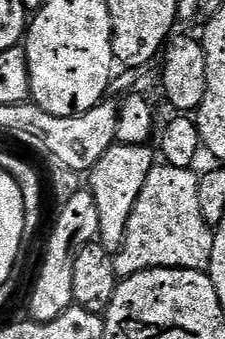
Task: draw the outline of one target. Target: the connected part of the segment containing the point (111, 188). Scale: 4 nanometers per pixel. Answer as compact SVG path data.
M117 142L109 150L105 150L105 154L101 154L101 158L92 166L89 173L91 179L89 190L93 194L99 223L97 240L106 252L114 254L122 248L127 223L133 214L133 206L137 206L137 198L145 186L145 178L156 164L157 152L150 143L120 144Z

